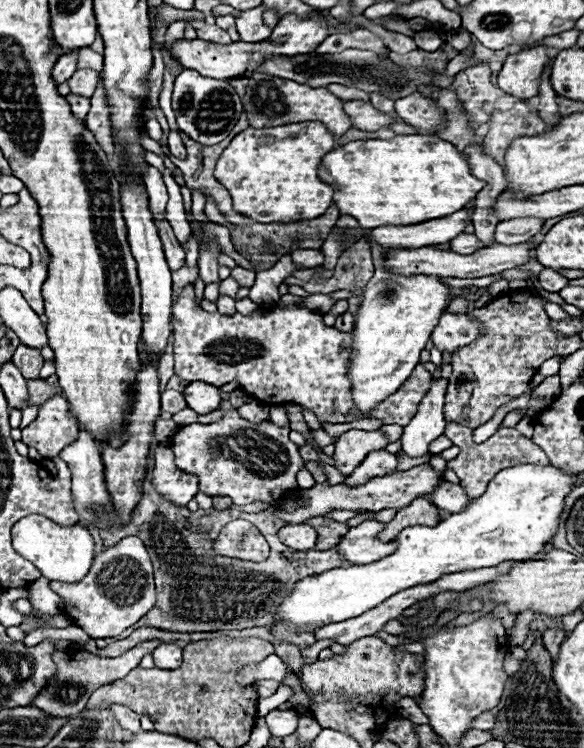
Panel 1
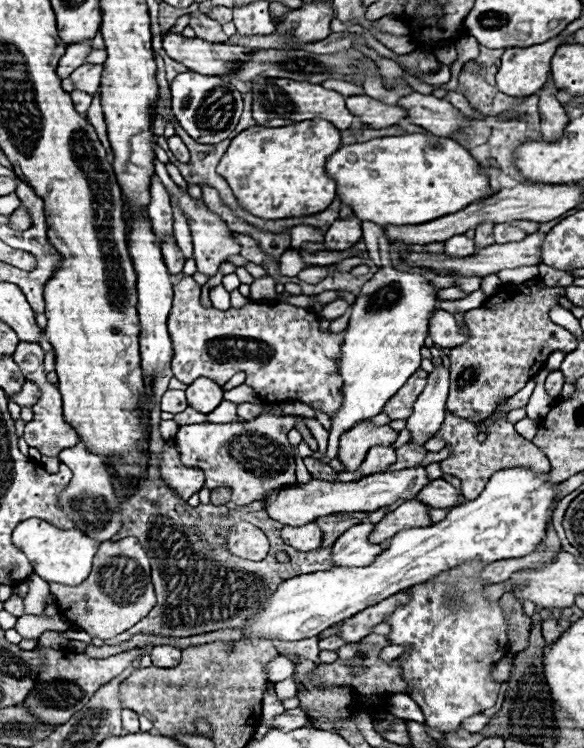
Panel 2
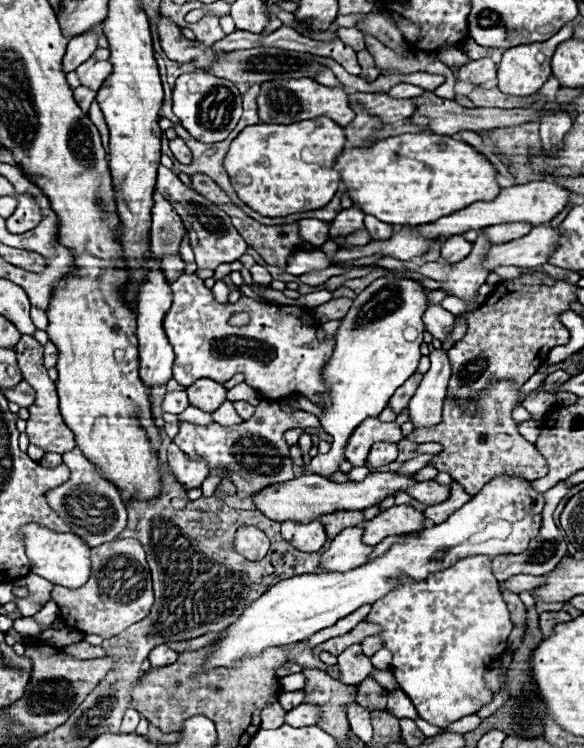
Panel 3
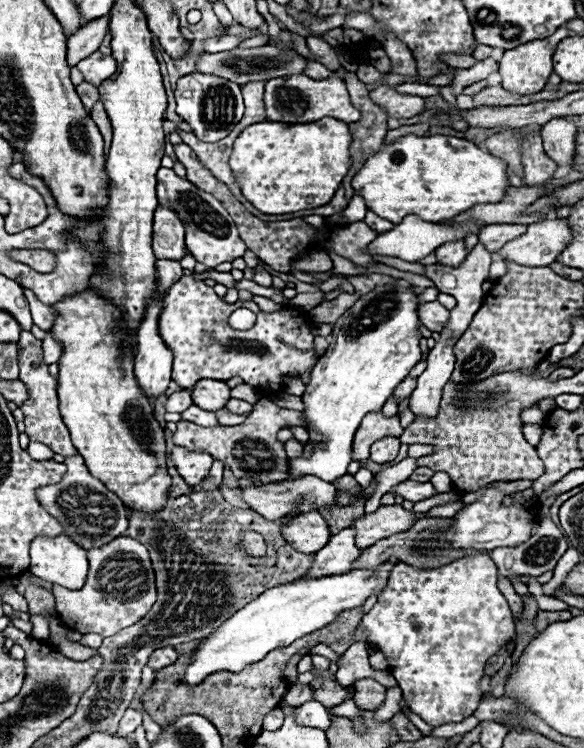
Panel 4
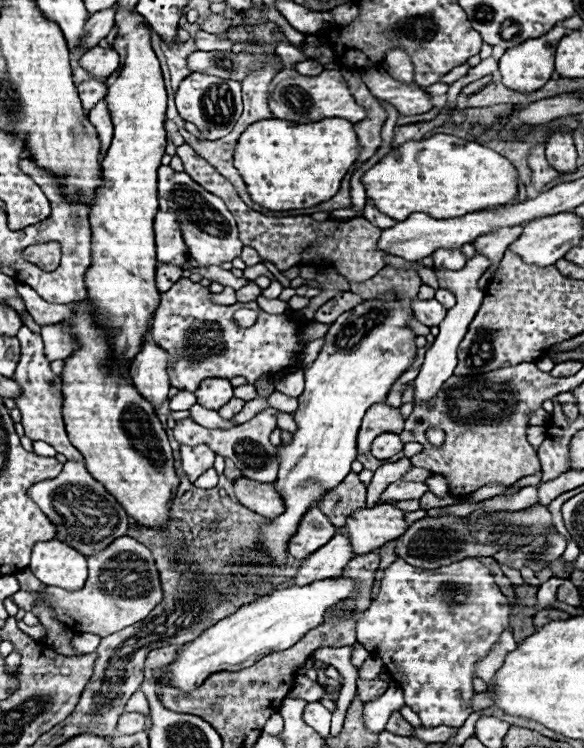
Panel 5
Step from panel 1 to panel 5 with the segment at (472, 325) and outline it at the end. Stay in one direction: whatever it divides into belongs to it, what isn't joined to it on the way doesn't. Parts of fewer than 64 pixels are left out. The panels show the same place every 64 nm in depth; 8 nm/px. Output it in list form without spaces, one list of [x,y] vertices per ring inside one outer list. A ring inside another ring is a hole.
[[[412,300],[410,302],[414,318],[418,318],[426,326],[438,326],[446,318],[446,308],[438,300]]]

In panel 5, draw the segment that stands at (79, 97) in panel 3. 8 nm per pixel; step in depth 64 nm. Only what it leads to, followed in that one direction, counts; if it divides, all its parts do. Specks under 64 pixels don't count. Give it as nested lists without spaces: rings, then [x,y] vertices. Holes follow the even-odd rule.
[[[88,80],[78,84],[78,94],[82,100],[84,110],[92,110],[92,106],[96,106],[96,102],[100,102],[106,96],[106,86],[104,82],[96,82],[96,80]]]

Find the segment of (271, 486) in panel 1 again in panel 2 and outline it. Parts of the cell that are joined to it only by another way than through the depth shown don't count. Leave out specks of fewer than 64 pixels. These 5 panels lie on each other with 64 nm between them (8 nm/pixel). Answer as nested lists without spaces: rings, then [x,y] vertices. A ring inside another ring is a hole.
[[[272,404],[264,406],[264,414],[252,422],[228,424],[186,424],[180,426],[174,442],[184,466],[194,466],[204,472],[204,488],[230,488],[232,502],[246,506],[254,500],[268,498],[270,492],[296,484],[296,450],[286,434],[294,428],[294,418],[278,418],[270,414]]]

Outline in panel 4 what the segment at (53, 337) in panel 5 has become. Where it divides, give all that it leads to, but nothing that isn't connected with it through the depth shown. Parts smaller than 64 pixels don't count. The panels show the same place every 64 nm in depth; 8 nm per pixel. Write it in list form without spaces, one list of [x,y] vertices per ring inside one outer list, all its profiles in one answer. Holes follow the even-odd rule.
[[[48,332],[44,338],[44,362],[50,366],[54,362],[58,362],[58,358],[62,356],[62,346],[52,338],[52,334]]]

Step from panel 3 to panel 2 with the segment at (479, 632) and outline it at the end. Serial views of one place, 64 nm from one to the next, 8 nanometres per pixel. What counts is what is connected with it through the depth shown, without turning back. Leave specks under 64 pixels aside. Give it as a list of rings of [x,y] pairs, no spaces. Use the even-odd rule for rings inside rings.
[[[480,562],[458,566],[456,570],[448,570],[448,574],[438,574],[436,578],[412,586],[412,598],[406,606],[398,606],[394,614],[386,618],[386,622],[392,624],[392,632],[388,634],[392,644],[412,644],[410,652],[404,652],[398,660],[404,670],[404,678],[412,682],[412,698],[418,702],[420,710],[426,716],[426,724],[430,728],[436,728],[440,732],[452,732],[460,730],[462,722],[470,716],[476,716],[484,712],[486,708],[492,708],[496,704],[500,684],[492,678],[492,670],[496,664],[506,656],[506,622],[504,614],[498,604],[488,606],[482,596],[482,586],[488,582],[476,580],[484,566]],[[446,594],[458,594],[462,598],[456,598],[452,604],[444,604]]]

